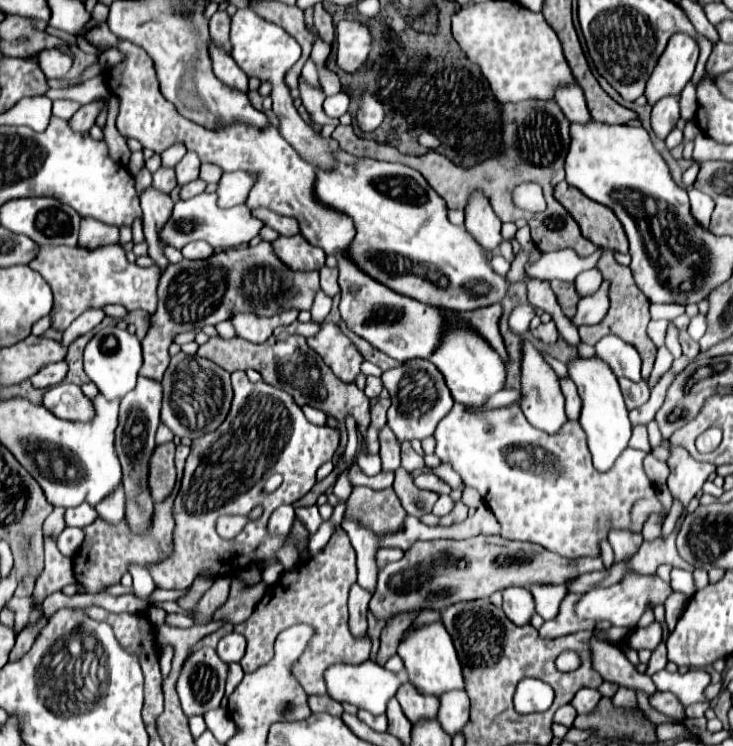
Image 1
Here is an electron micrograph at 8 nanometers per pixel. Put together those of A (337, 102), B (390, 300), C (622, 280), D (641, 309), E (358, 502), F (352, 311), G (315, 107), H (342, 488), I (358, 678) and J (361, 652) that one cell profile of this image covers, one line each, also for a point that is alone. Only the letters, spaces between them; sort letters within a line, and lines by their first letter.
A
B F
C D
E
G
H
I
J

